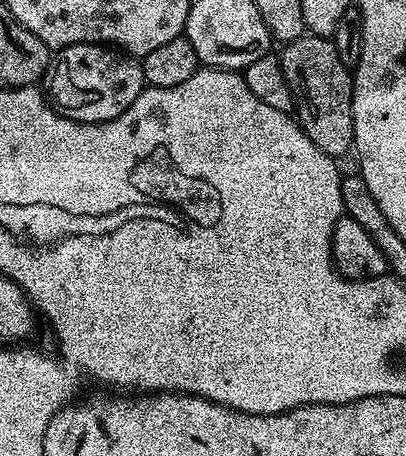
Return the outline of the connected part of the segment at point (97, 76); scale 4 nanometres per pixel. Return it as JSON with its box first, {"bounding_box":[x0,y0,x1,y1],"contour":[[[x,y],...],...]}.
{"bounding_box":[47,43,146,125],"contour":[[[90,43],[69,45],[56,54],[47,77],[47,97],[57,112],[72,121],[95,125],[115,119],[133,105],[134,99],[146,88],[143,71],[132,56],[112,53],[109,49],[112,48],[101,43]]]}

